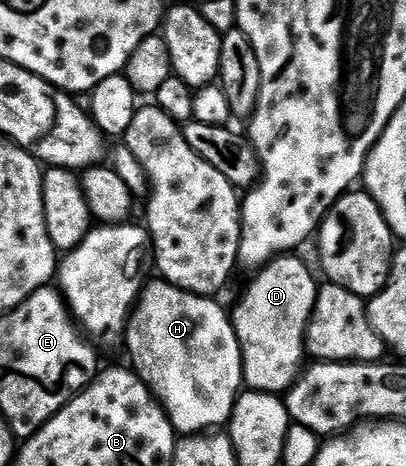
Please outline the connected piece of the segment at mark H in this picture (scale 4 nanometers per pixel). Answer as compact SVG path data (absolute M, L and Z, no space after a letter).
M163 280L155 281L156 282L149 281L144 289L140 291L140 296L136 299L136 305L132 308L132 317L128 319L126 339L128 338L128 354L132 357L132 362L130 362L131 369L135 370L142 381L148 385L148 389L151 390L157 402L163 405L164 411L167 412L168 418L172 421L172 427L176 430L177 435L191 436L201 432L212 432L217 428L227 427L228 423L232 421L232 413L236 407L236 399L240 397L242 391L245 389L242 348L240 347L238 336L232 327L229 311L227 309L223 310L223 308L216 303L217 299L215 297L191 294L169 282Z

